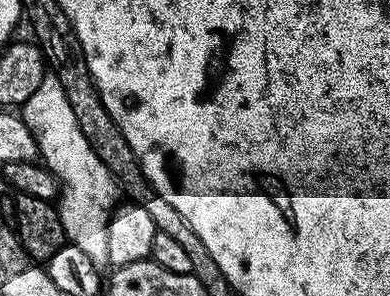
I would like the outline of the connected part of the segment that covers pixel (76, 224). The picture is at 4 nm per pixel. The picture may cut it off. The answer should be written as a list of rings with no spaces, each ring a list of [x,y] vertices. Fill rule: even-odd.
[[[54,76],[41,80],[41,88],[37,88],[37,92],[33,92],[33,96],[29,96],[29,100],[25,100],[21,107],[21,117],[29,132],[33,132],[42,165],[55,175],[61,187],[57,209],[64,239],[70,245],[81,248],[81,252],[85,252],[85,256],[89,256],[95,266],[106,267],[109,256],[109,220],[117,205],[117,183],[109,168],[101,164],[97,152],[93,152],[89,140],[85,140],[85,132],[81,132],[81,124],[77,124],[77,116],[73,116],[73,104],[69,104],[69,96],[65,96],[61,80]]]

